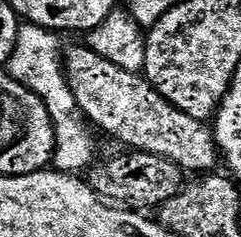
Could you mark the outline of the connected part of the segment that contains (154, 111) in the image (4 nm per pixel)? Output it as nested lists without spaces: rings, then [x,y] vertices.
[[[82,45],[70,47],[67,51],[65,48],[64,74],[83,116],[95,128],[98,126],[104,134],[123,143],[126,146],[123,148],[164,157],[186,173],[210,173],[220,163],[220,152],[211,128],[203,120],[188,117],[164,101],[139,72],[120,69],[112,61],[97,55],[90,46]]]

